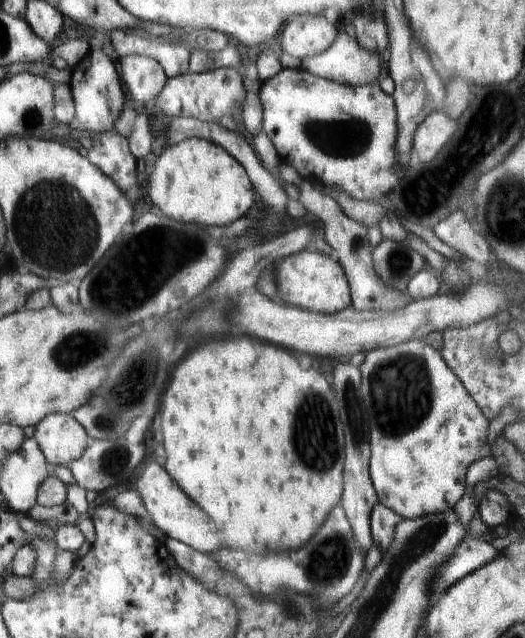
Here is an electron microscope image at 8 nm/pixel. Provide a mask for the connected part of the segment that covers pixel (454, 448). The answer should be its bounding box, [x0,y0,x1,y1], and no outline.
[360,339,493,520]

